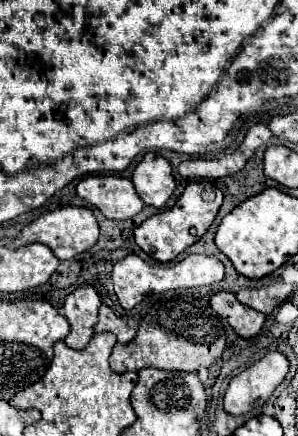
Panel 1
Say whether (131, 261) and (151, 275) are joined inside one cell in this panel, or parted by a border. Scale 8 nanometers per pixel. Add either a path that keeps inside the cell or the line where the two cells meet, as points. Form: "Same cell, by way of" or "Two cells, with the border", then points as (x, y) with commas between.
Same cell, by way of (143, 270)

